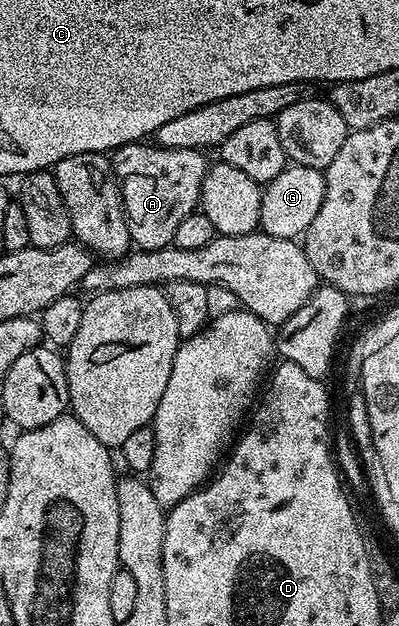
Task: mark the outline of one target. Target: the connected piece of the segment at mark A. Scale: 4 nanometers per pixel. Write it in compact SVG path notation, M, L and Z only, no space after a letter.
M132 143L114 150L111 168L123 196L129 235L138 248L168 248L181 219L199 209L201 183L209 168L203 156L198 149L161 149L154 143Z

